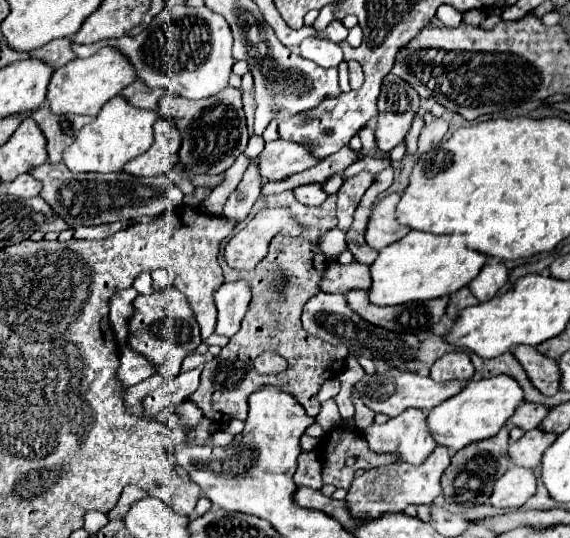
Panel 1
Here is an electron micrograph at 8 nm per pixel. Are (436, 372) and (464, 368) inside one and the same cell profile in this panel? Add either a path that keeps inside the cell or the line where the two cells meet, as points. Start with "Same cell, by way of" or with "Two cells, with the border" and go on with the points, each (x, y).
Same cell, by way of (449, 368)

